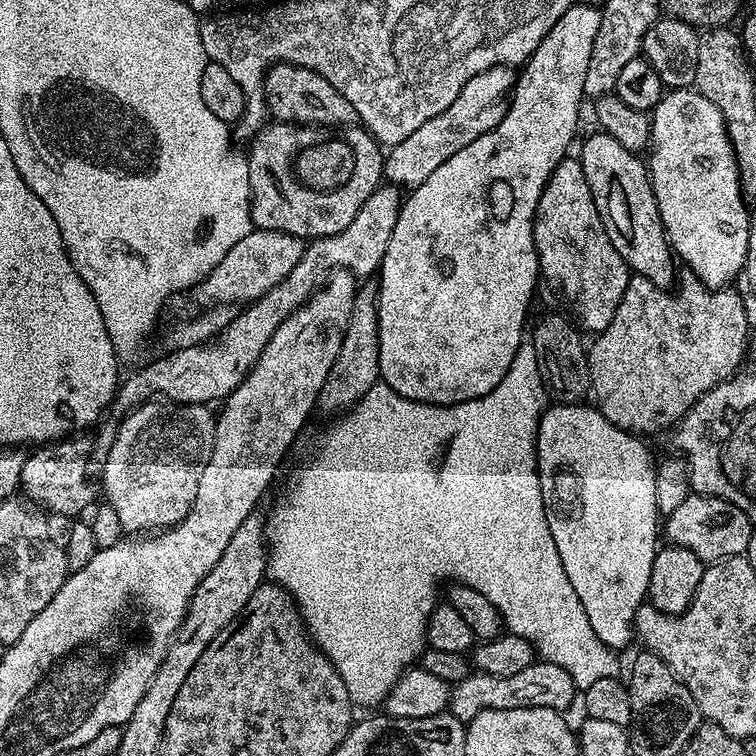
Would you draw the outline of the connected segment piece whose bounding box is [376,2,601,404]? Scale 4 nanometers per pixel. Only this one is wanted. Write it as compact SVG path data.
M577 2L573 8L566 10L566 14L562 14L562 18L558 18L558 22L554 22L554 26L546 34L546 38L542 38L542 42L534 50L534 54L529 56L526 63L523 65L522 71L516 77L516 83L510 93L510 99L507 101L504 117L498 122L498 126L494 126L489 132L484 132L482 138L478 138L474 142L470 142L470 146L462 146L462 150L458 150L458 154L454 154L450 158L446 158L446 162L442 162L442 166L438 166L438 170L434 170L434 174L430 174L430 178L426 178L426 182L422 182L417 188L411 189L403 197L400 205L400 213L398 214L398 222L394 222L394 234L390 234L390 246L386 246L386 254L382 258L378 269L378 287L376 289L376 309L378 310L378 362L380 363L380 380L383 383L389 384L392 389L398 394L402 394L402 398L410 398L417 400L423 404L461 404L462 402L470 402L482 398L486 394L490 394L490 390L494 390L494 386L498 386L498 382L502 382L502 378L506 378L506 370L510 370L510 362L514 362L514 354L518 354L521 344L526 340L526 328L524 332L524 323L528 320L528 307L532 304L532 295L536 292L536 280L541 279L540 275L540 259L536 253L534 246L534 230L532 229L532 220L536 216L536 207L538 206L538 198L542 198L542 190L546 186L546 182L550 178L550 174L559 166L561 160L569 155L568 147L572 144L572 139L576 136L576 123L580 120L580 103L586 100L584 94L584 83L586 82L586 66L590 66L590 54L594 50L594 38L598 38L598 26L600 25L599 7L591 8L590 5L584 2Z

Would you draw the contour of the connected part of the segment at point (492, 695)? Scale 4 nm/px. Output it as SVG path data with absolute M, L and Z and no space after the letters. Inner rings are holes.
M537 662L526 666L519 674L510 674L510 678L498 678L485 672L473 671L464 680L459 680L451 685L451 696L448 697L447 711L451 712L454 718L465 722L472 720L482 710L514 710L515 708L553 708L555 712L563 713L564 708L572 704L572 699L577 699L578 689L570 674L562 670L562 666L547 662Z

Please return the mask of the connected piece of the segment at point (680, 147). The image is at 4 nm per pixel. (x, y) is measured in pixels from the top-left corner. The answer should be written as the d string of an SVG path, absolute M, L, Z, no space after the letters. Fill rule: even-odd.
M695 87L673 88L665 91L658 106L650 113L652 122L652 142L650 157L646 167L652 178L654 198L658 202L658 214L662 218L664 232L672 251L682 261L687 271L696 275L708 288L727 288L732 279L743 273L748 257L748 229L750 217L746 197L740 191L740 175L736 165L736 155L728 137L722 114L710 98L706 98Z

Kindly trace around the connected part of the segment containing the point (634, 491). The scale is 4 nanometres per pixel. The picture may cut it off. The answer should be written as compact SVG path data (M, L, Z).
M553 403L545 407L540 413L540 422L536 426L536 465L538 466L538 478L542 486L542 502L546 510L546 522L550 526L551 537L557 546L558 555L562 558L562 570L574 586L578 599L582 602L582 610L586 610L586 618L590 618L590 630L598 634L598 638L607 648L621 650L634 640L634 625L636 622L636 611L638 606L646 602L648 587L650 586L650 570L654 566L654 558L658 551L656 544L656 532L658 536L658 513L656 510L656 499L654 498L654 478L656 477L656 464L648 453L648 448L643 444L643 439L637 438L633 433L614 426L614 422L607 420L599 408L589 406L587 403L558 404Z

